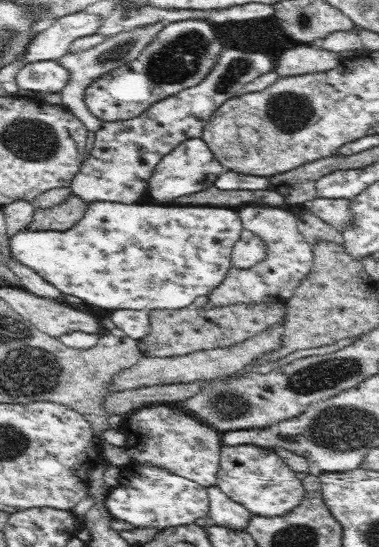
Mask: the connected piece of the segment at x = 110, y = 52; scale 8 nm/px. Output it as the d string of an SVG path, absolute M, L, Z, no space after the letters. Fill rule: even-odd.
M163 21L151 23L151 25L137 26L127 31L106 37L105 41L86 51L77 53L70 52L61 57L59 64L63 64L69 70L69 83L60 91L62 103L87 127L92 133L97 133L104 125L101 119L93 116L84 102L84 91L89 84L92 84L98 77L125 65L139 57L143 49L151 42L156 35L166 26Z

